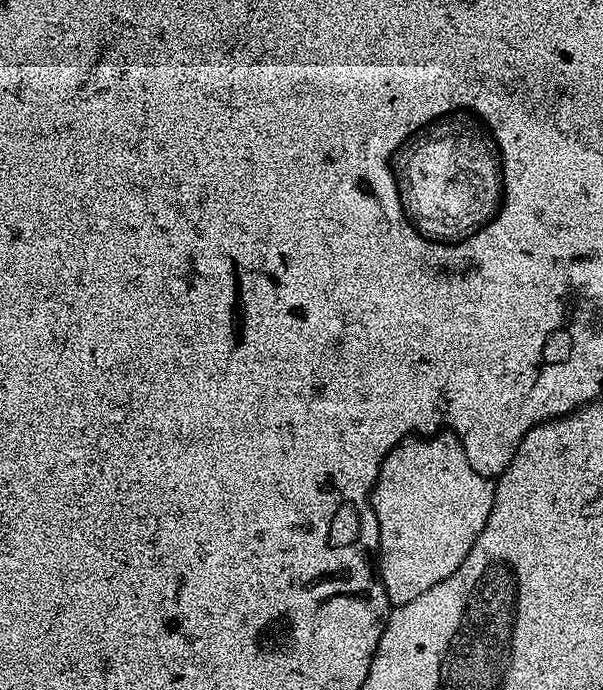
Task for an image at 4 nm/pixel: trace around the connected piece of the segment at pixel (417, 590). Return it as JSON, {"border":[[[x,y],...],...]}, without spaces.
{"border":[[[441,430],[423,438],[409,438],[402,441],[382,462],[376,485],[372,488],[372,509],[378,518],[378,575],[384,584],[389,605],[395,606],[414,602],[418,594],[426,594],[430,586],[438,586],[470,554],[478,534],[490,518],[494,506],[495,483],[489,477],[478,474],[472,464],[466,464],[462,454],[462,442],[451,430]]]}

